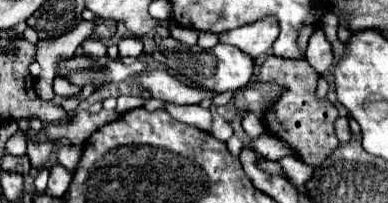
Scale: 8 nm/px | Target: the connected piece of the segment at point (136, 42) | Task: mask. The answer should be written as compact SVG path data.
M122 38L118 48L120 48L120 58L124 58L124 56L140 56L144 52L144 46L142 46L140 38Z

